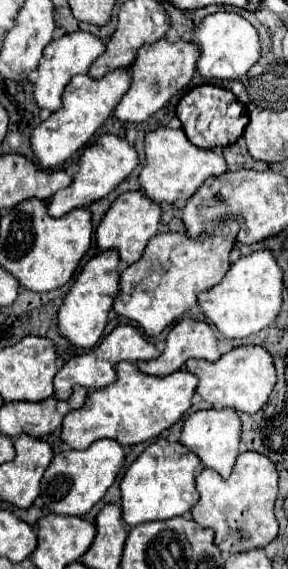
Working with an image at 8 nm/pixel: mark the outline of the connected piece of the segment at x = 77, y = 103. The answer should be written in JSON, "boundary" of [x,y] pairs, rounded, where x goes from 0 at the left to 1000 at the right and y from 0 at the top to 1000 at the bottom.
{"boundary":[[[399,123],[344,141],[323,141],[309,130],[260,134],[219,158],[212,190],[184,197],[163,211],[128,218],[122,228],[108,232],[101,253],[135,292],[149,299],[191,299],[226,281],[240,281],[274,260],[288,260],[302,246],[330,236],[330,228],[351,221],[351,214],[385,204],[399,179],[420,176],[441,155],[448,155],[448,123]]]}

